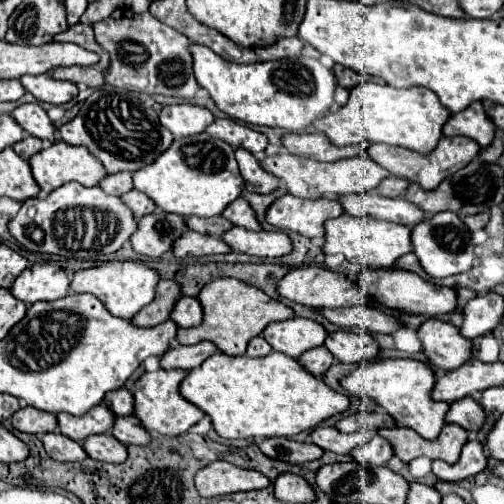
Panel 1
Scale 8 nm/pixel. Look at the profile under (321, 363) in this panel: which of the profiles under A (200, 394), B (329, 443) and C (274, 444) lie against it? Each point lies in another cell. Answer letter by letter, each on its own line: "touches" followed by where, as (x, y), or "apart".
A: touches (307, 369)
B: apart
C: apart

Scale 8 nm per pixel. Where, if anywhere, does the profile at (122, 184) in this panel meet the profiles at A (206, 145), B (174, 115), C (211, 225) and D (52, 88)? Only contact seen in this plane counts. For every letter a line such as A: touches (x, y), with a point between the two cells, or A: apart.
A: touches (132, 181)
B: apart
C: apart
D: apart

